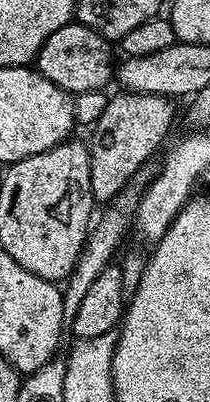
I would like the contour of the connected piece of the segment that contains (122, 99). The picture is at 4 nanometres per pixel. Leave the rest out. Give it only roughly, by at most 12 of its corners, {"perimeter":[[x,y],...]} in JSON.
{"perimeter":[[125,90],[90,131],[92,198],[107,204],[155,153],[169,96]]}

